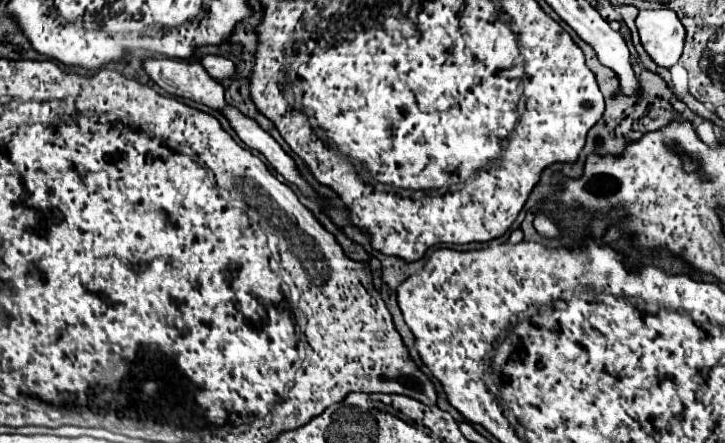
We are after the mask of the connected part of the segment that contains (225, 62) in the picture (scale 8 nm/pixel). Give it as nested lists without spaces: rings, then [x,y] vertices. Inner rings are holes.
[[[205,55],[201,59],[201,65],[215,79],[231,79],[235,75],[235,63],[225,57],[219,57],[219,55]]]

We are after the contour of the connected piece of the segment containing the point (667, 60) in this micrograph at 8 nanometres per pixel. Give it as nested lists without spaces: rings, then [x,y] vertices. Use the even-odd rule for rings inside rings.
[[[671,9],[639,11],[637,29],[645,51],[661,67],[673,67],[685,45],[685,27]]]

